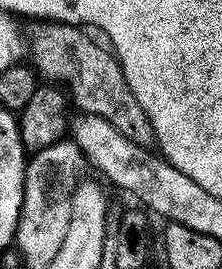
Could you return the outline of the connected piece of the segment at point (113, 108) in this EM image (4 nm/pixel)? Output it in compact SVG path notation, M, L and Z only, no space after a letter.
M45 20L40 24L42 26L34 32L33 39L30 37L27 42L28 57L33 57L33 70L46 83L64 84L72 105L77 105L80 113L102 117L127 140L143 147L152 147L155 139L151 120L147 120L147 112L143 112L143 103L135 100L135 92L131 92L131 84L127 84L121 61L112 49L104 45L101 47L92 38L94 35L82 27L68 26L66 22L52 20Z

